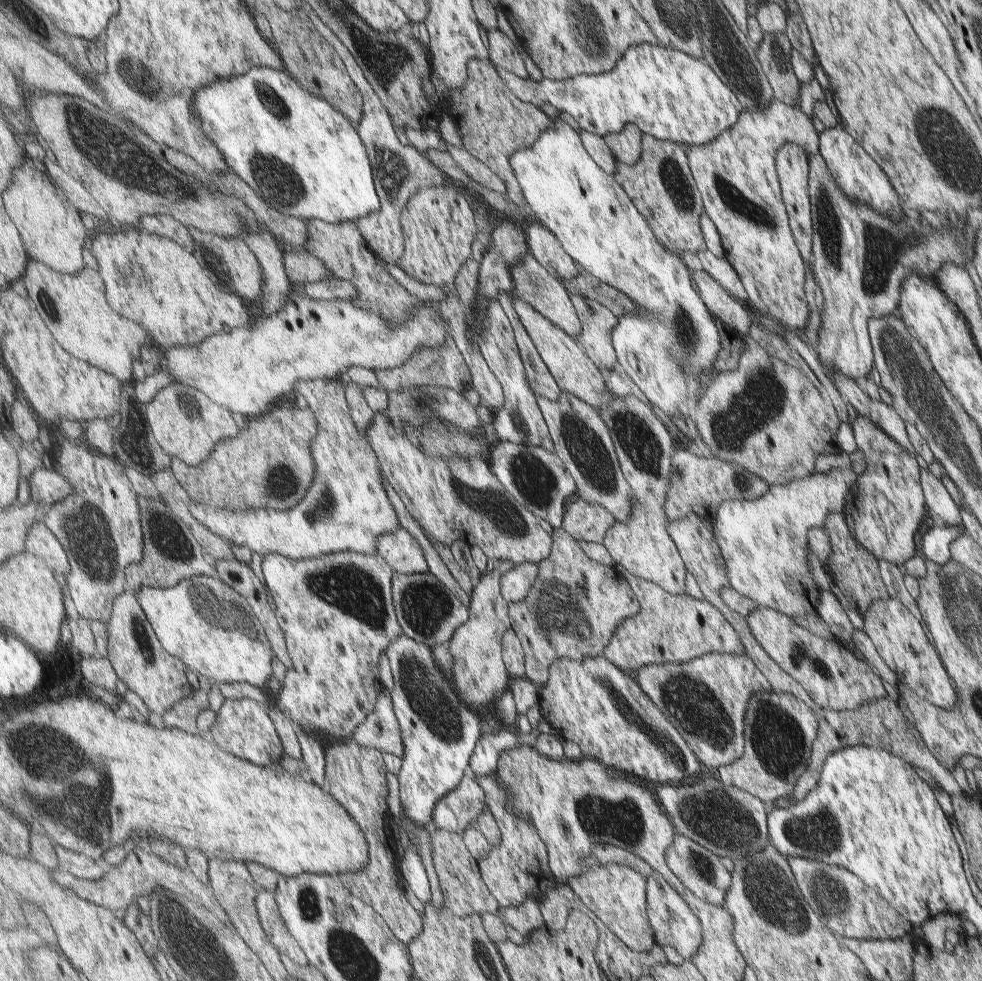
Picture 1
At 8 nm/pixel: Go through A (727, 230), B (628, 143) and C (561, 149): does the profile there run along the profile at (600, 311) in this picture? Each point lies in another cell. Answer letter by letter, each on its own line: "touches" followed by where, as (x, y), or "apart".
A: apart
B: apart
C: touches (614, 346)

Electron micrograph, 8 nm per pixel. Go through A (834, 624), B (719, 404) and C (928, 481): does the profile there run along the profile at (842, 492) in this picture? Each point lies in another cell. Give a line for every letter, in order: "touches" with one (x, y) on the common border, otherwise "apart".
A: touches (817, 601)
B: touches (788, 481)
C: apart

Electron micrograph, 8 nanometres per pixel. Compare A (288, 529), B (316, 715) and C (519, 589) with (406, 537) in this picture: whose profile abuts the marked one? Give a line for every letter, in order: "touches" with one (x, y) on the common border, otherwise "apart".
A: touches (383, 534)
B: touches (387, 561)
C: apart

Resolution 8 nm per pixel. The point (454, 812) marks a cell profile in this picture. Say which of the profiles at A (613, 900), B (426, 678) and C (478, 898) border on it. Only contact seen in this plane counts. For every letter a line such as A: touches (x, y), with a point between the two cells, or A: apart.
A: apart
B: touches (446, 795)
C: touches (447, 830)

